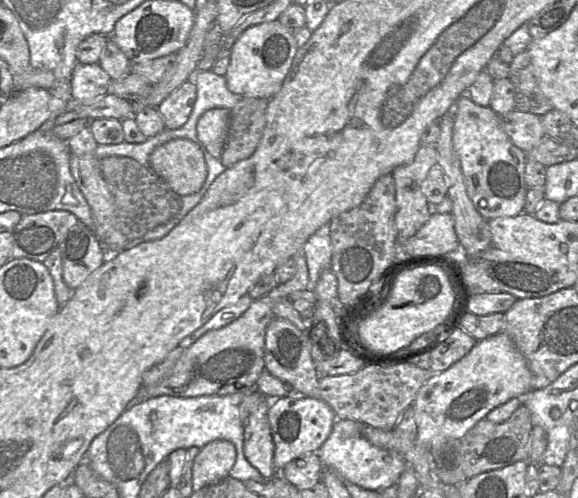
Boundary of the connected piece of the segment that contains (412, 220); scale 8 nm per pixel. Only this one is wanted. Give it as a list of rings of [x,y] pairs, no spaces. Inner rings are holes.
[[[419,145],[419,149],[412,163],[399,165],[391,172],[395,182],[395,227],[397,230],[398,242],[404,242],[412,237],[430,218],[433,213],[433,206],[428,202],[421,191],[421,184],[426,178],[429,170],[437,165],[438,152],[434,145]]]

